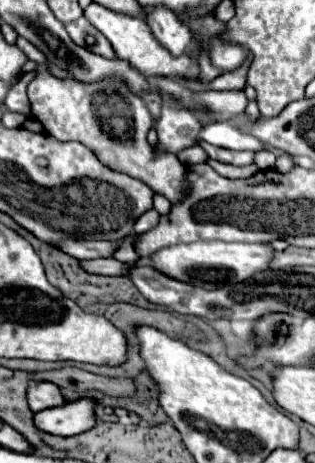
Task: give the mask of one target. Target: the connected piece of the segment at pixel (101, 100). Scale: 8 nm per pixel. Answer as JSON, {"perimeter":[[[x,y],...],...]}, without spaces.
{"perimeter":[[[18,37],[16,45],[30,61],[38,65],[36,77],[28,85],[28,99],[32,117],[42,123],[46,133],[50,131],[50,135],[58,141],[84,143],[106,167],[146,181],[146,185],[150,185],[156,193],[162,193],[168,201],[172,201],[172,205],[186,197],[186,189],[190,189],[190,185],[186,185],[186,167],[178,161],[176,155],[154,153],[146,141],[146,135],[156,121],[146,109],[144,101],[134,95],[122,79],[108,77],[94,83],[60,79],[60,83],[56,83],[58,79],[50,73],[48,61],[40,49],[36,49],[24,37]]]}

